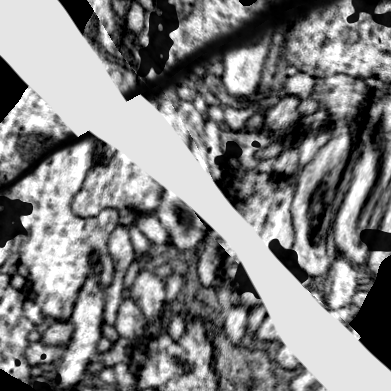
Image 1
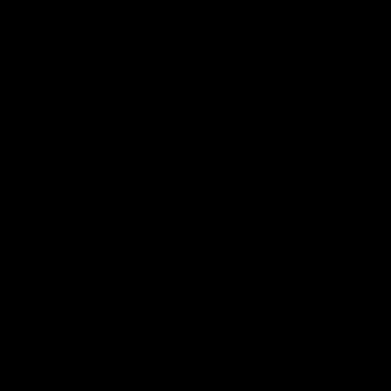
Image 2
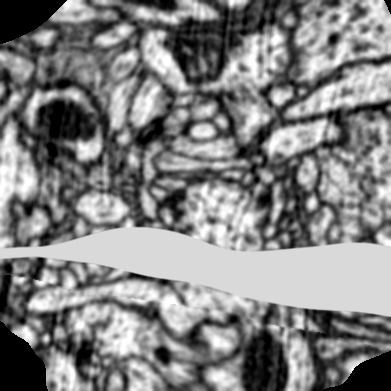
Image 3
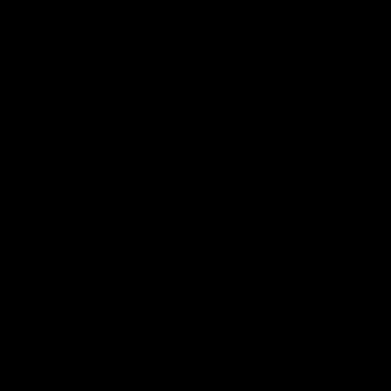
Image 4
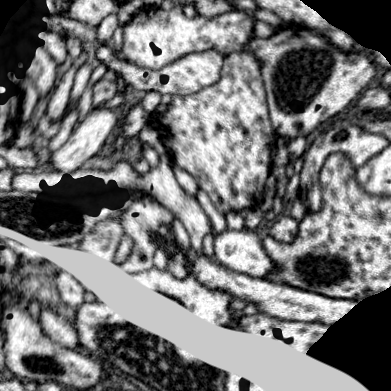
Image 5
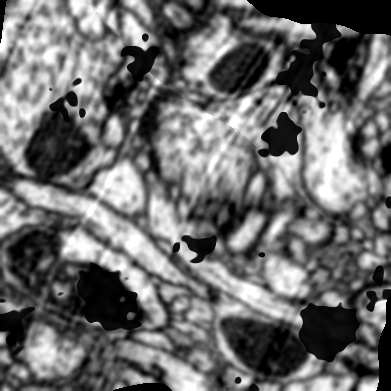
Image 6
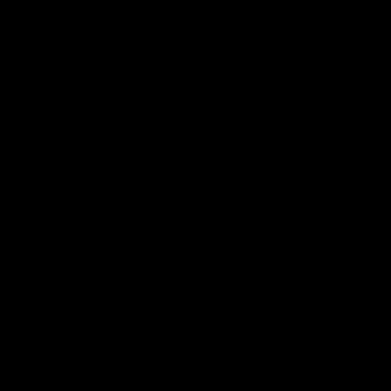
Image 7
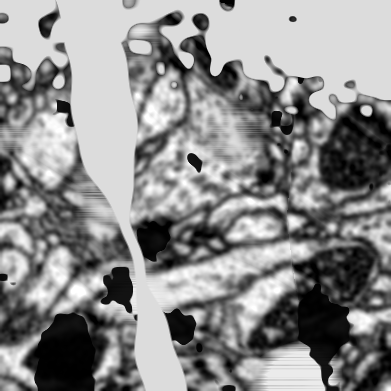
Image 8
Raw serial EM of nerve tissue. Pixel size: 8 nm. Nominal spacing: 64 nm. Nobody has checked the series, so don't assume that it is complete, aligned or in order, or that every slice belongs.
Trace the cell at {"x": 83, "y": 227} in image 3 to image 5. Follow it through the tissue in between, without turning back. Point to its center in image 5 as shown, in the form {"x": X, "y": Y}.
{"x": 68, "y": 124}

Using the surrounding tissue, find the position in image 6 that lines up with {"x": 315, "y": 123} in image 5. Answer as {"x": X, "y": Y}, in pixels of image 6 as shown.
{"x": 187, "y": 69}

